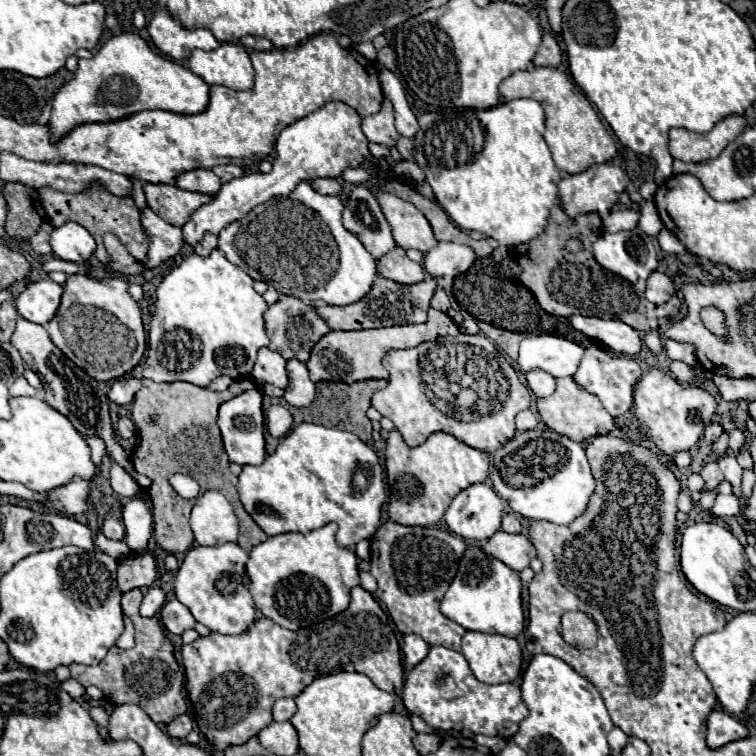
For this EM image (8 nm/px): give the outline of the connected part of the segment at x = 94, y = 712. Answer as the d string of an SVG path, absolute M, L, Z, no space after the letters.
M90 704L88 710L90 710L90 716L98 722L100 732L106 734L106 730L108 730L108 714L106 714L106 710L102 706L94 706L94 704Z

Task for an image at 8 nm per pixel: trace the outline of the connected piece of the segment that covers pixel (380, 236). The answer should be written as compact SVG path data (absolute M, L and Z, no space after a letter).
M358 184L346 200L344 228L348 228L376 260L396 246L390 224L386 222L374 194L364 184Z

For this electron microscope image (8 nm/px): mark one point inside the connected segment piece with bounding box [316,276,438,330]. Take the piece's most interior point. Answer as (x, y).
(388, 304)

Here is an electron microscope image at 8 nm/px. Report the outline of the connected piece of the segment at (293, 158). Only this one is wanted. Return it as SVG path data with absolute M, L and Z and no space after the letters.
M328 102L320 110L304 116L302 120L286 126L276 140L276 160L272 172L268 174L250 174L244 178L230 180L220 188L216 198L210 204L198 208L190 222L182 226L184 242L194 246L208 232L218 234L228 224L246 216L254 206L270 200L272 196L286 196L296 188L296 184L314 178L340 178L346 168L358 168L370 160L368 140L360 130L360 116L354 108L344 102Z

